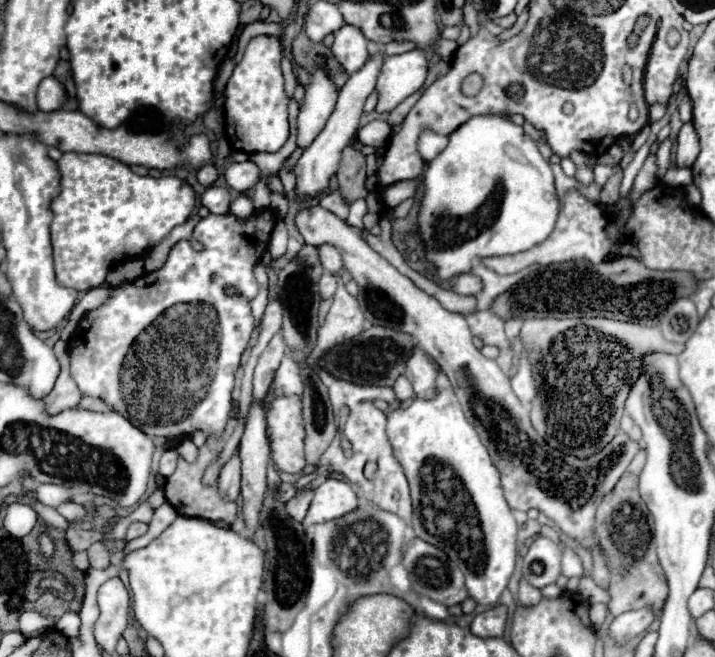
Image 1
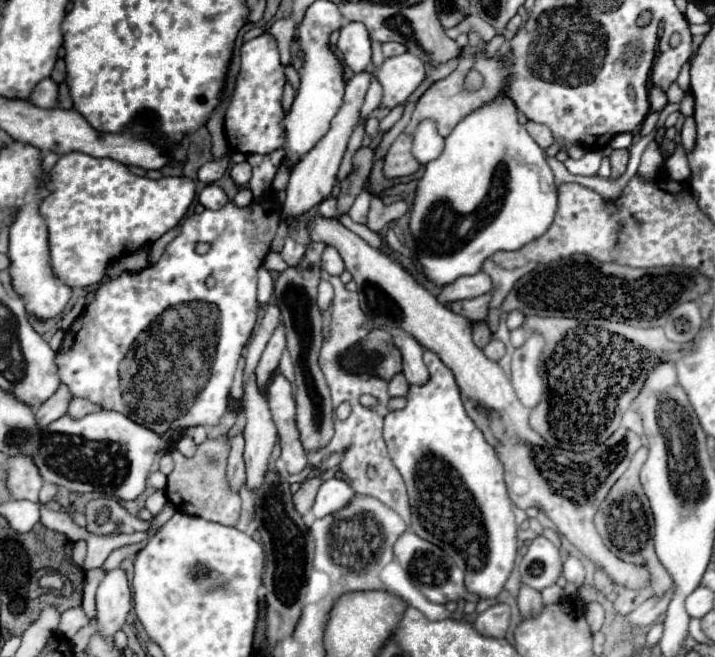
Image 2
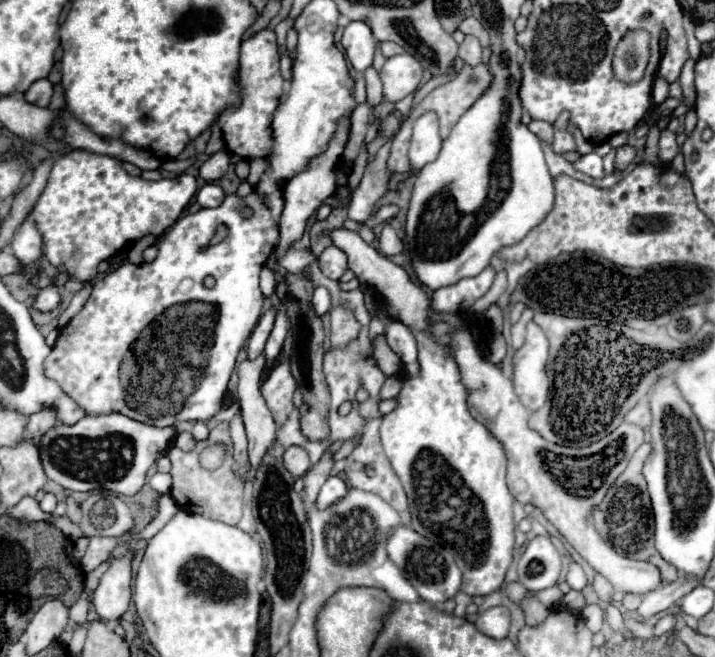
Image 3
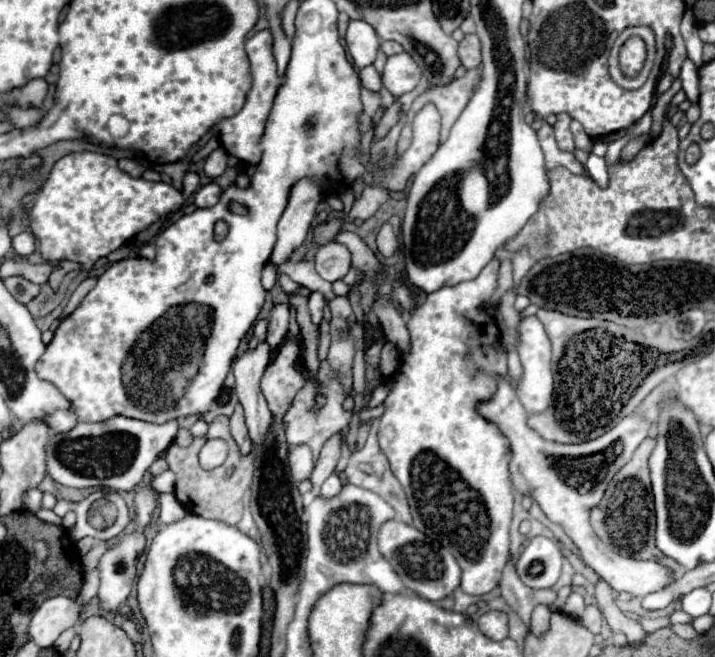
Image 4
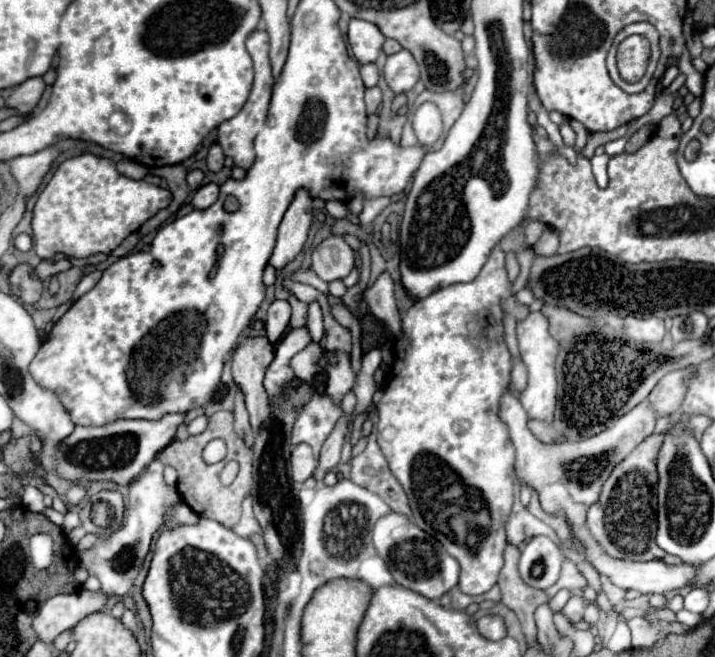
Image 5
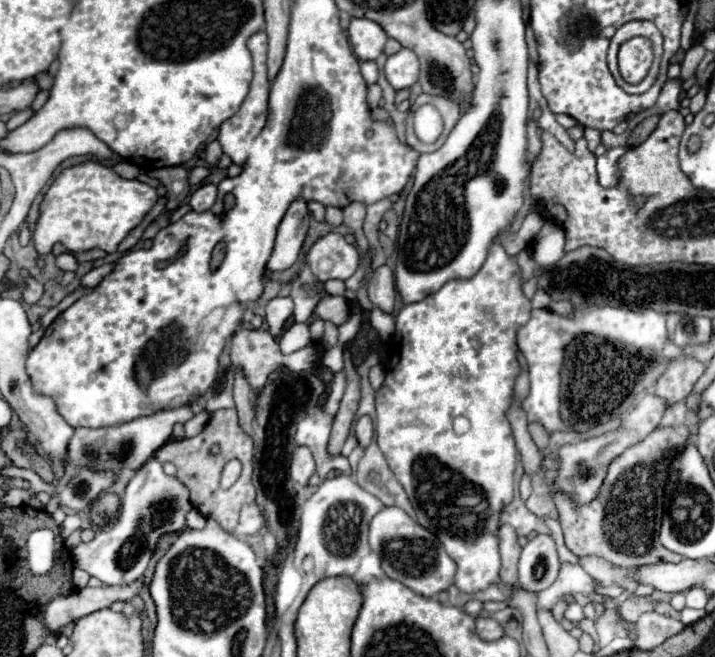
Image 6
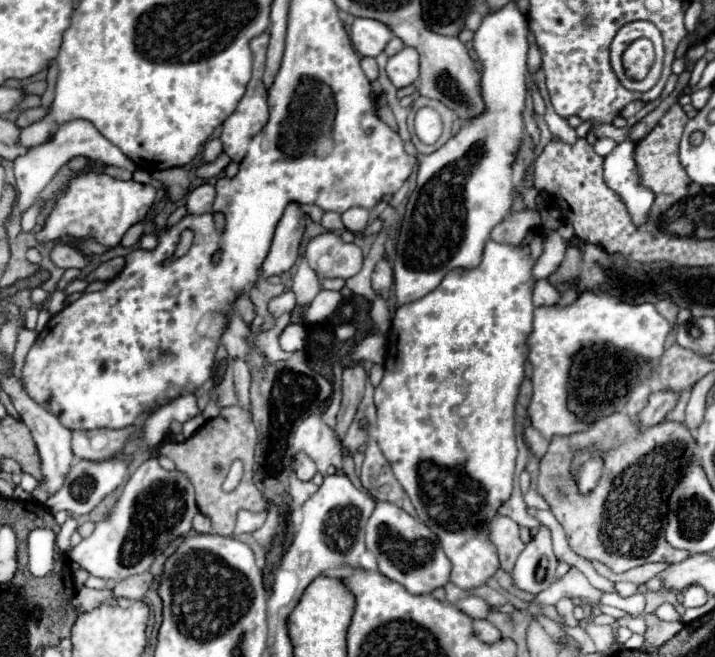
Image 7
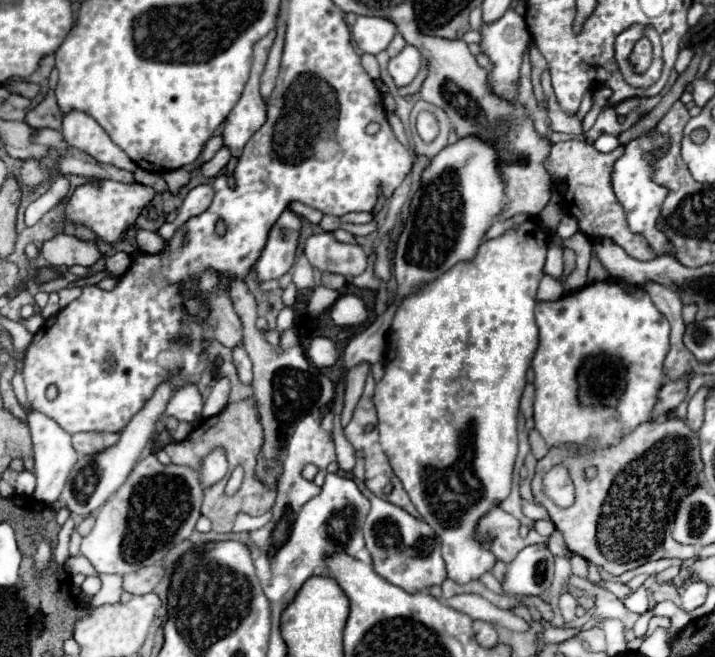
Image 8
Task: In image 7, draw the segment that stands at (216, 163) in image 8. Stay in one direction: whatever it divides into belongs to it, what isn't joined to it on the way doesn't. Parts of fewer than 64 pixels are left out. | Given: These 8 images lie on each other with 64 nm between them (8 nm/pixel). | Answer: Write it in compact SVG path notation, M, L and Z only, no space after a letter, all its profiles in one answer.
M222 152L214 162L208 162L208 164L204 164L204 166L200 166L200 168L196 170L196 176L198 176L198 178L212 178L212 176L220 174L220 172L228 166L228 162L230 162L230 156L228 156L226 152Z

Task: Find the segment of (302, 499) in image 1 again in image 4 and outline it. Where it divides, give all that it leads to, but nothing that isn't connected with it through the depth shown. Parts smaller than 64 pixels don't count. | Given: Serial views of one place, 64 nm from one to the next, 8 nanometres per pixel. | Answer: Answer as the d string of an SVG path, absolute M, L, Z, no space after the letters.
M334 434L332 438L328 438L328 442L324 444L322 452L320 452L320 458L314 466L314 472L310 476L312 484L314 484L314 492L320 494L320 486L322 482L334 472L336 464L338 464L338 458L340 458L340 444L342 444L342 434Z

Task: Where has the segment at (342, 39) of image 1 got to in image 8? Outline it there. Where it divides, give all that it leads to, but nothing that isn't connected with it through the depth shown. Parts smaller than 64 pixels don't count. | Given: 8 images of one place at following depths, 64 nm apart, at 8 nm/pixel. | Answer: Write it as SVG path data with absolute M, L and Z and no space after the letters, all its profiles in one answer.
M358 16L356 24L352 28L352 34L354 34L354 42L358 44L358 48L362 52L378 54L378 52L386 50L386 46L396 36L396 26L388 18Z

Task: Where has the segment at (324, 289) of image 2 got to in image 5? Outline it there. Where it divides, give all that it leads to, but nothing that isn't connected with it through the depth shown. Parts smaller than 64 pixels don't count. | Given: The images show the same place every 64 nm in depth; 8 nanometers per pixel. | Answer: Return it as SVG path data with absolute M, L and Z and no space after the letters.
M318 302L310 304L310 314L308 314L308 330L312 336L312 342L320 342L324 336L324 324L322 324L322 310Z

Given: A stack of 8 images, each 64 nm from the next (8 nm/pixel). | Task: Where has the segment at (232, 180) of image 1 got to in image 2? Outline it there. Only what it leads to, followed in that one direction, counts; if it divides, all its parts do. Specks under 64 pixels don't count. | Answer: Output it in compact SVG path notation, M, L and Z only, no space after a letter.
M240 162L240 168L232 168L232 178L238 186L246 186L252 176L252 166L248 162Z

